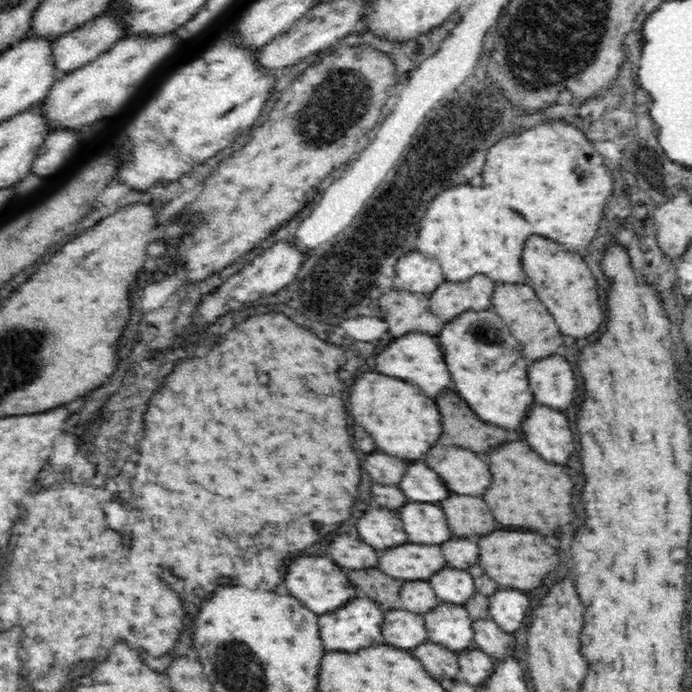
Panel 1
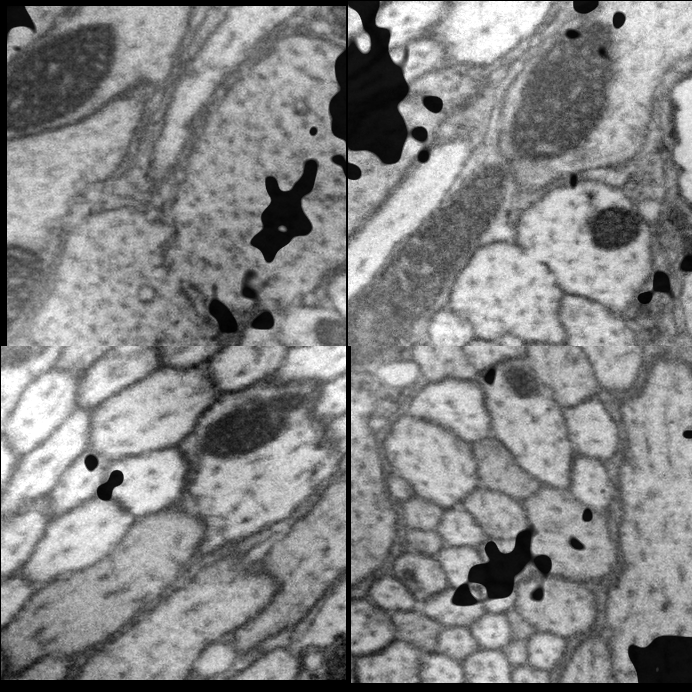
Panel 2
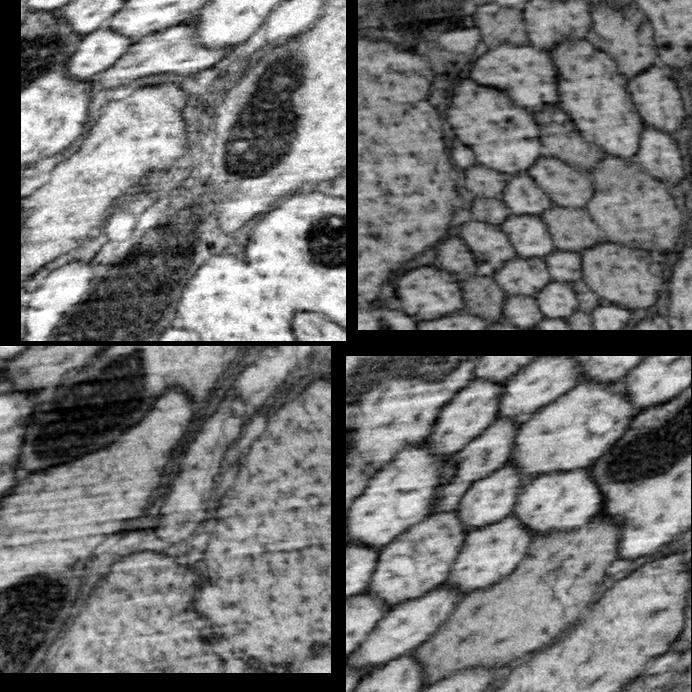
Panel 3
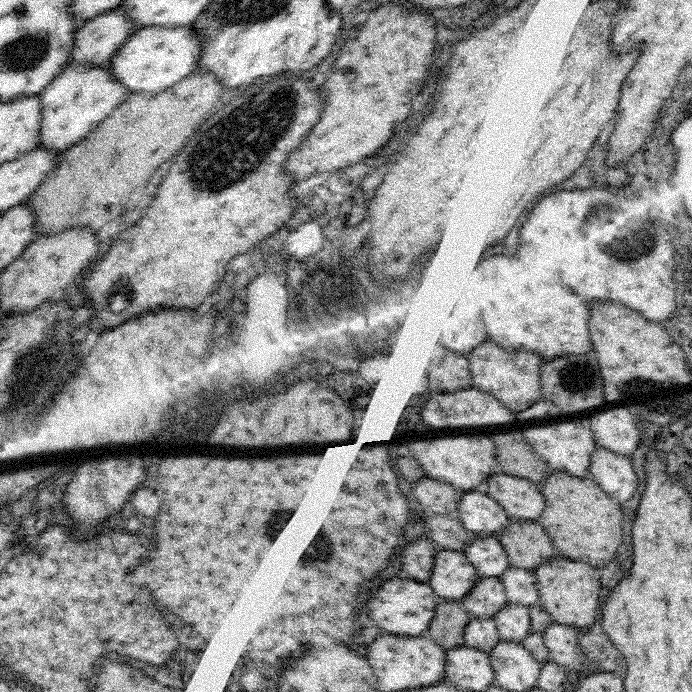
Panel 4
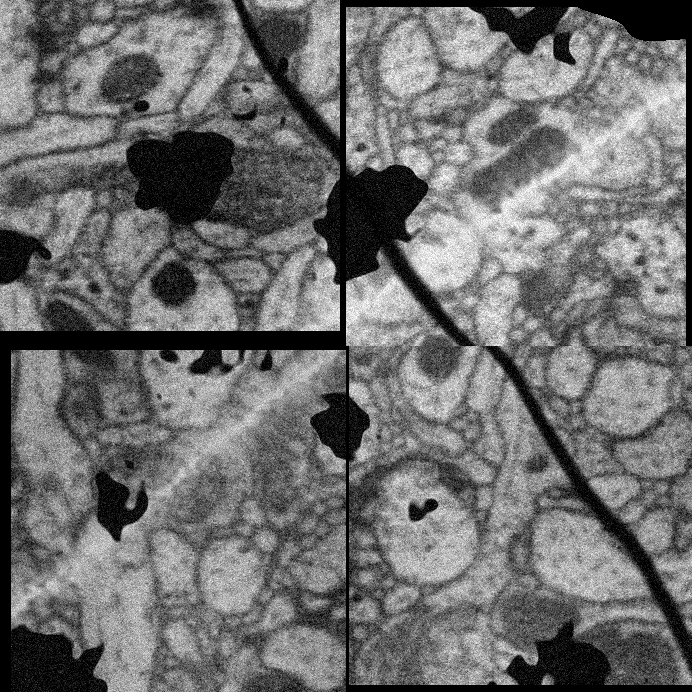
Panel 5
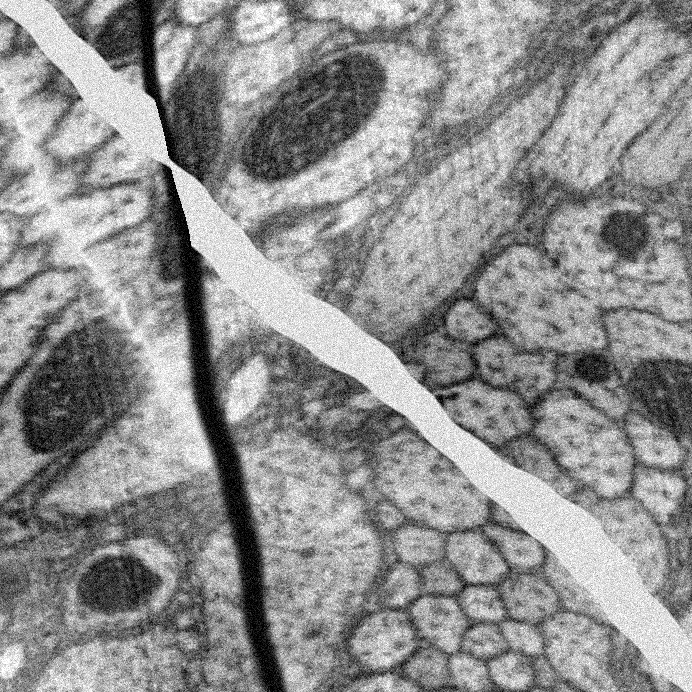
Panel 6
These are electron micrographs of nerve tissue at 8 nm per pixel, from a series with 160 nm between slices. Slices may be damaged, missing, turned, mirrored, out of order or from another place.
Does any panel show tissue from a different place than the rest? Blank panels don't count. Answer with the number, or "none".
5

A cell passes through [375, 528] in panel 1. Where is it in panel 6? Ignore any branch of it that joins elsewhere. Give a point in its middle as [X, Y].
[442, 621]

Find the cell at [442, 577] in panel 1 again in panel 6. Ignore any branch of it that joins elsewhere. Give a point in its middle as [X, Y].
[513, 673]

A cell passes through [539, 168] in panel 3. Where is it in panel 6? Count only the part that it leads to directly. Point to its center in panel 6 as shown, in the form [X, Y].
[525, 552]

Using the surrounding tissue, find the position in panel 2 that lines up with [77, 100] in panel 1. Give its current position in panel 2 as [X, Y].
[74, 458]

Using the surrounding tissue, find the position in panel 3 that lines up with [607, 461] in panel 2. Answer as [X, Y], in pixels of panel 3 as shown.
[664, 127]

